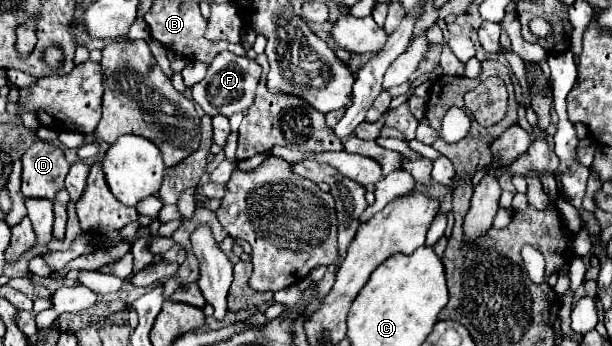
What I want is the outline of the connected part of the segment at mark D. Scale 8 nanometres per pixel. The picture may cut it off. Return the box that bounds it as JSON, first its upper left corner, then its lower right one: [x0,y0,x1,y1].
[21,141,69,199]

